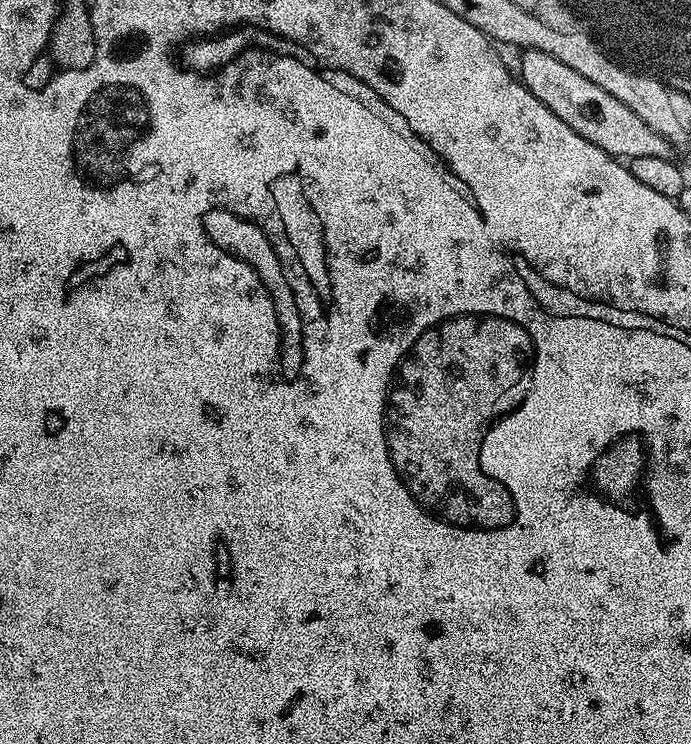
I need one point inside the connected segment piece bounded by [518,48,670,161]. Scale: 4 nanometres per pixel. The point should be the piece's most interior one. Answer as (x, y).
(599, 117)

